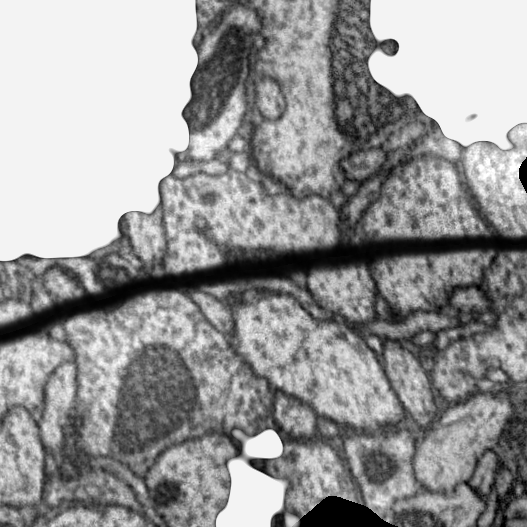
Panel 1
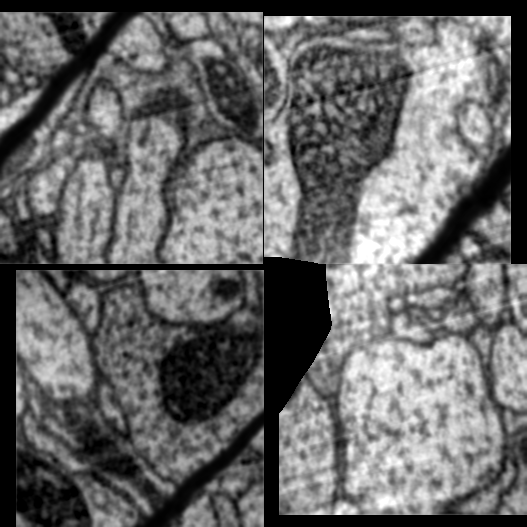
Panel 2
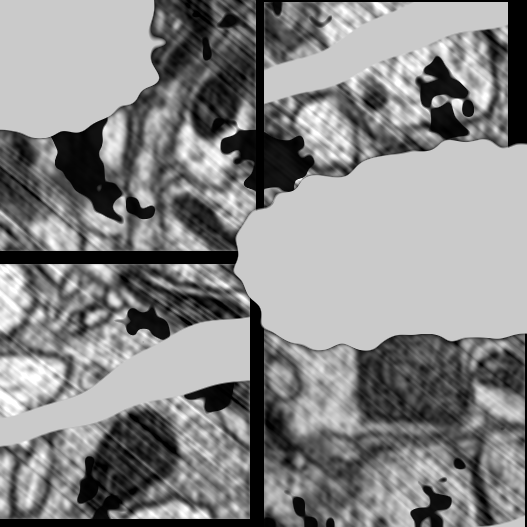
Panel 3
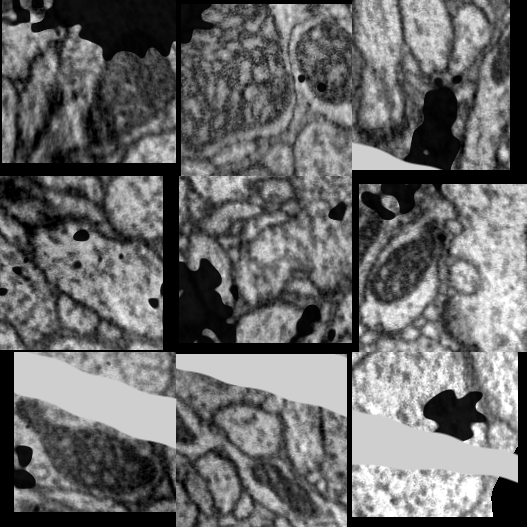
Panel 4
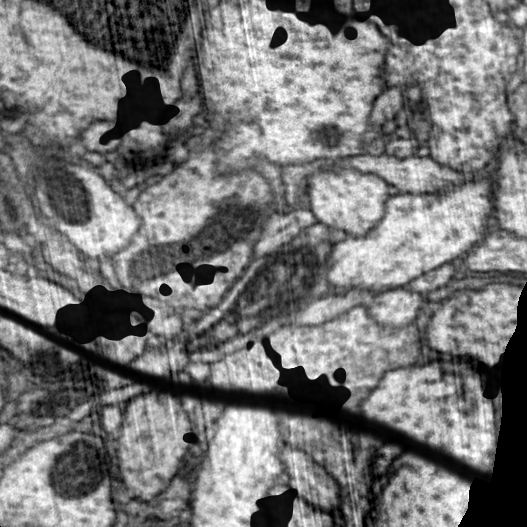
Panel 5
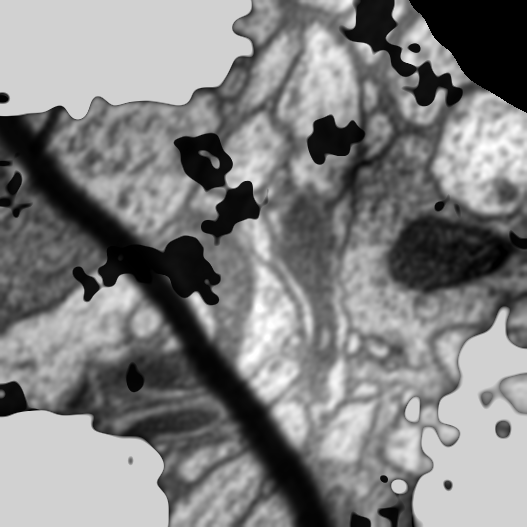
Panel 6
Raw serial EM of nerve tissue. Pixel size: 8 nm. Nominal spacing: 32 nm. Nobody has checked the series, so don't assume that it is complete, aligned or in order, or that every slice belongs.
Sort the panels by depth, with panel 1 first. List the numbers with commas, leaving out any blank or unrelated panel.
1, 4, 2, 6, 3, 5

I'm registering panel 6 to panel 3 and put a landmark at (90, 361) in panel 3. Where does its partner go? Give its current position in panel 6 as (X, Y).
(416, 321)

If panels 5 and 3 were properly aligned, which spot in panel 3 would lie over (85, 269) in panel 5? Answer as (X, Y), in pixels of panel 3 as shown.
(157, 155)

